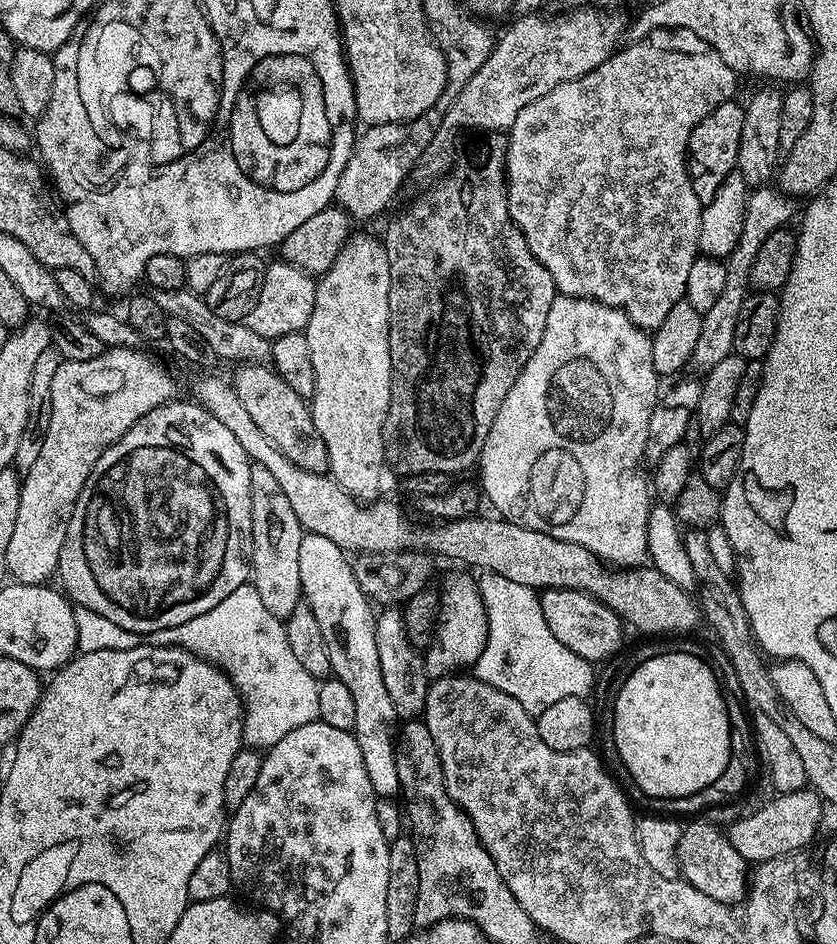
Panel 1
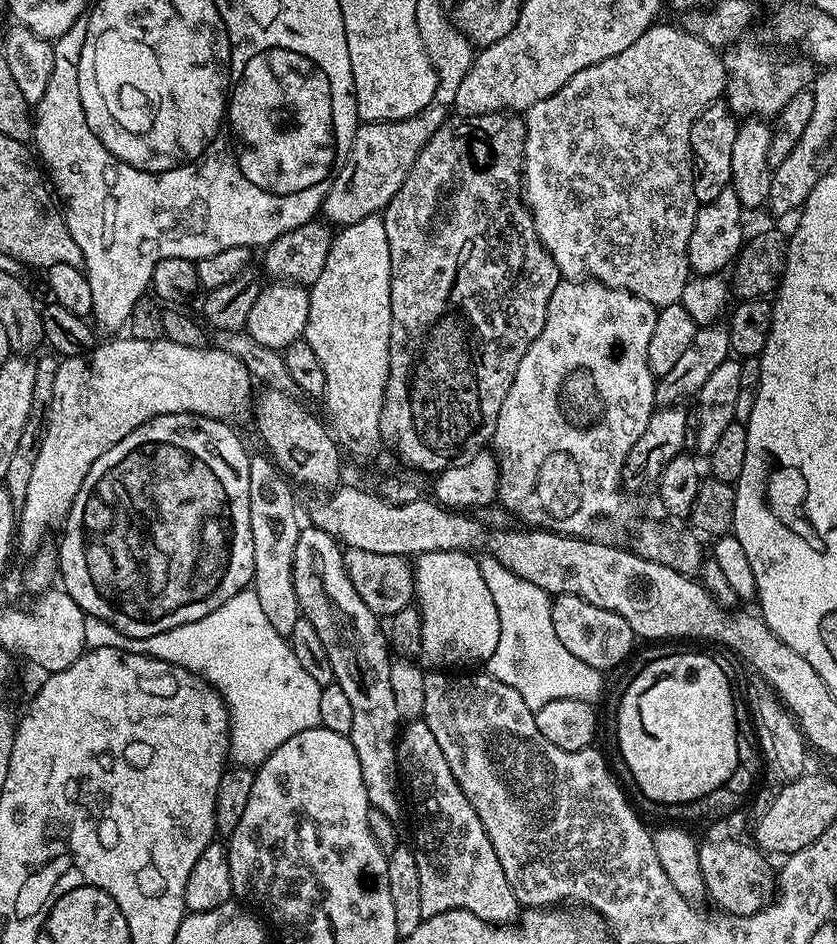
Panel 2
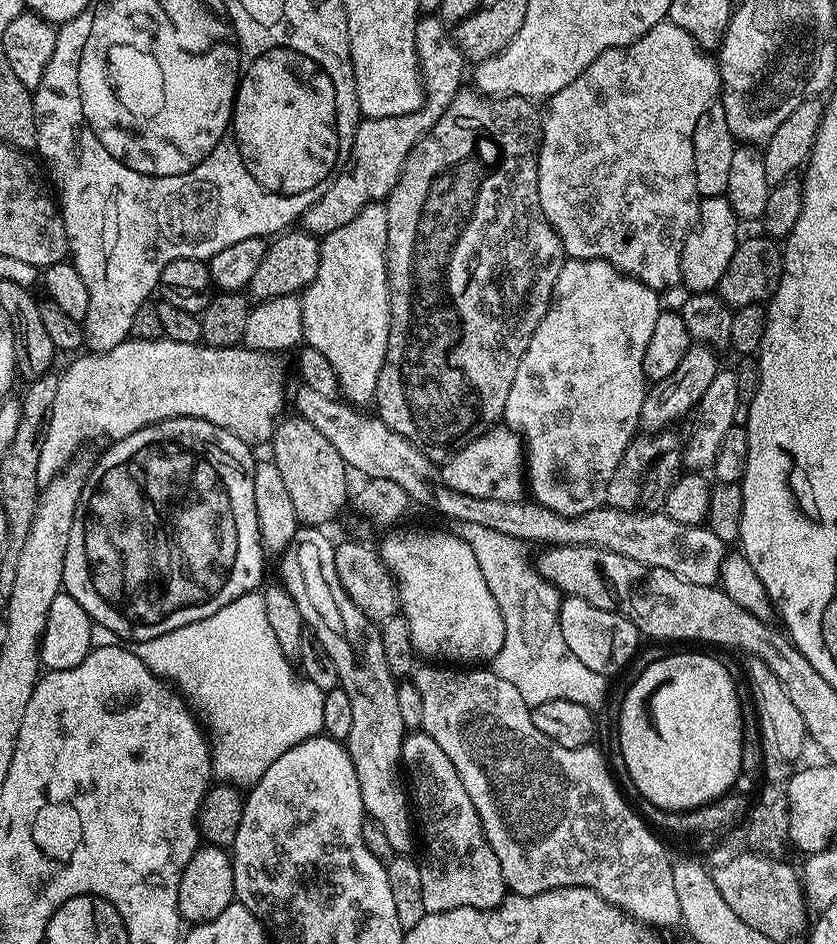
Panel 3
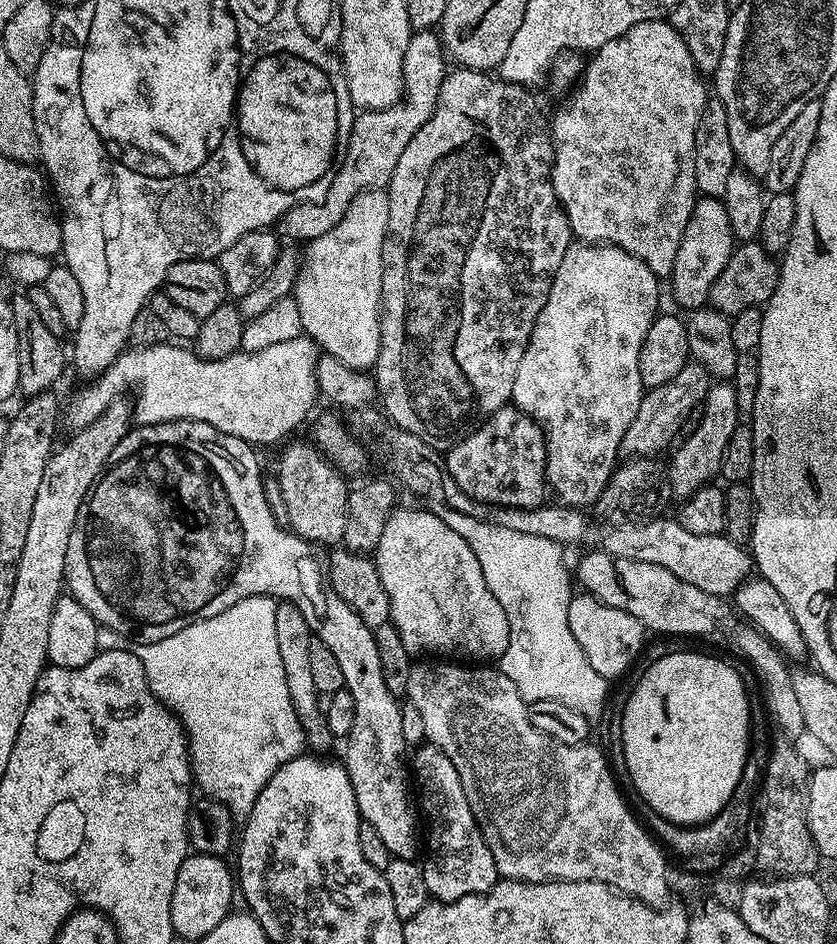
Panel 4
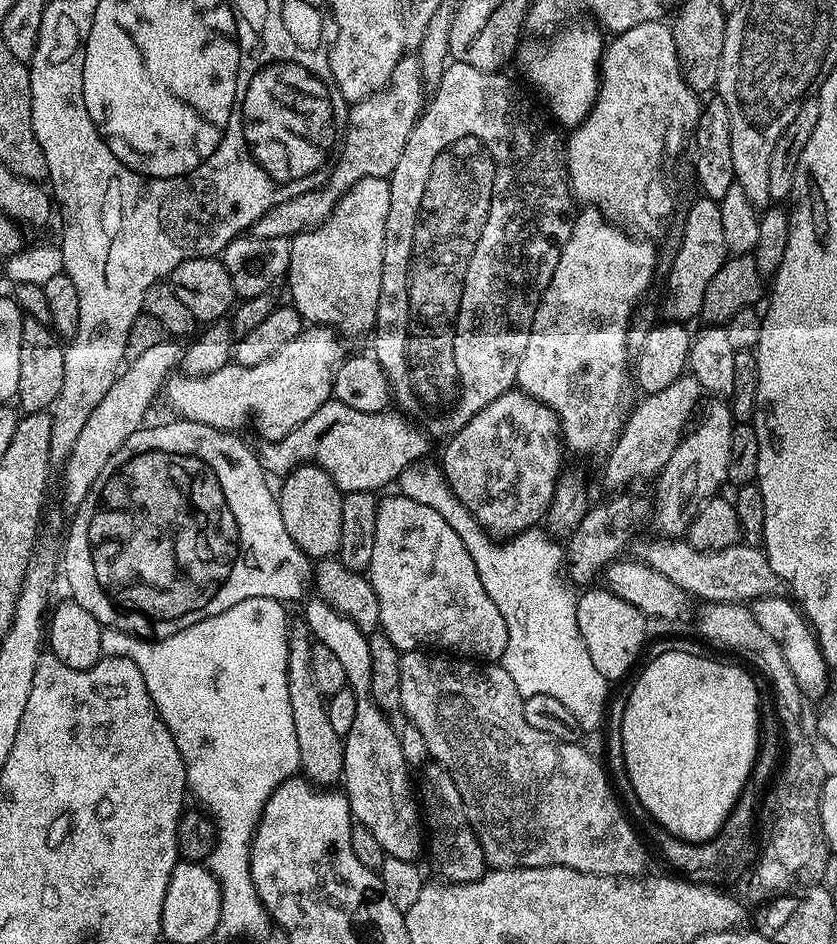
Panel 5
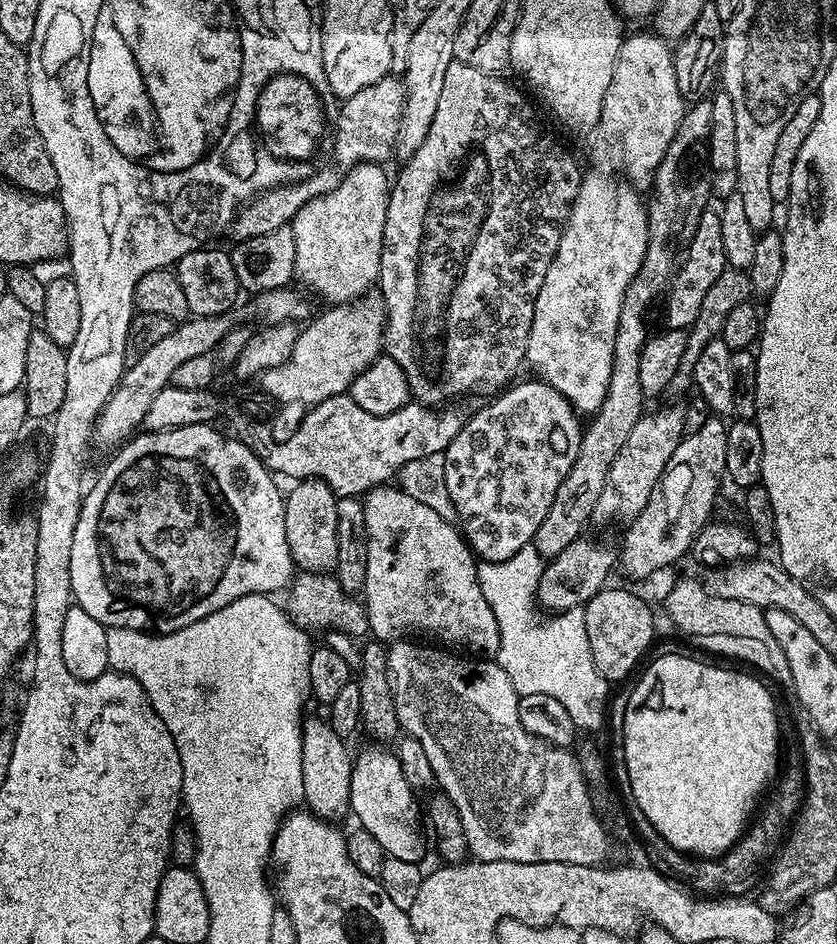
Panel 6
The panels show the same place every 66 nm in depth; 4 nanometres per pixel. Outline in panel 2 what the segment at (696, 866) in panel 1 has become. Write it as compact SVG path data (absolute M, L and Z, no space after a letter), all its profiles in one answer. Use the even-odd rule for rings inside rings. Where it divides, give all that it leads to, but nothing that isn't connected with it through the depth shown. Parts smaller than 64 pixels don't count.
M708 840L699 845L698 866L704 879L705 893L725 913L734 916L749 916L762 910L774 896L774 868L768 865L769 857L751 843L743 844L740 840Z

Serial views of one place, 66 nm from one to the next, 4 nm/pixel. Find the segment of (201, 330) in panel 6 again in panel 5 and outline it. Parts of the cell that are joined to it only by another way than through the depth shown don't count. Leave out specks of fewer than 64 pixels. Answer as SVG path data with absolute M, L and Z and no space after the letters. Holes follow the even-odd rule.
M165 338L158 346L131 357L126 367L117 376L114 386L106 390L106 398L94 406L90 418L86 418L86 426L82 426L82 434L78 434L78 442L70 450L68 459L63 461L64 468L64 504L69 510L79 508L80 503L90 494L94 482L98 482L98 474L106 470L106 462L121 448L139 428L145 427L144 415L152 408L156 394L161 393L166 379L179 365L182 355L181 345Z

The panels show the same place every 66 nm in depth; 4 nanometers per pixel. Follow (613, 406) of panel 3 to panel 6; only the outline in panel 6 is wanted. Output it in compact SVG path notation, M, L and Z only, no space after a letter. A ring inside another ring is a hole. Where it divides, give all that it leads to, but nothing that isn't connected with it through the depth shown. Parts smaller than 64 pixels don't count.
M592 172L580 181L580 189L572 203L572 209L568 215L568 221L564 224L564 233L560 235L558 250L550 262L550 270L546 270L546 278L542 278L542 290L538 290L538 298L534 302L534 322L530 322L530 338L528 339L527 367L532 367L537 377L572 404L577 413L595 414L602 406L602 398L606 398L606 388L610 382L610 368L614 358L614 334L618 330L618 314L622 314L622 298L626 294L626 286L630 286L630 280L634 274L638 274L638 266L642 266L642 260L646 258L646 246L648 245L648 210L641 193L628 183L627 179L619 175L607 176L604 172Z

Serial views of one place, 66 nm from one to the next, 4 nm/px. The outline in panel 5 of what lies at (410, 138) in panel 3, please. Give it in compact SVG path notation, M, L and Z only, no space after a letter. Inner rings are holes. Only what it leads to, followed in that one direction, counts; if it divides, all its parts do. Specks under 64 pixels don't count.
M415 55L401 56L390 82L381 92L375 92L364 100L351 105L348 110L348 127L344 130L344 142L333 163L332 172L325 184L315 192L298 194L286 202L278 202L262 218L252 223L251 235L258 238L291 238L307 228L317 228L331 214L334 206L362 178L391 177L402 150L414 130L416 121L424 111L426 103L426 85L422 78L420 61Z

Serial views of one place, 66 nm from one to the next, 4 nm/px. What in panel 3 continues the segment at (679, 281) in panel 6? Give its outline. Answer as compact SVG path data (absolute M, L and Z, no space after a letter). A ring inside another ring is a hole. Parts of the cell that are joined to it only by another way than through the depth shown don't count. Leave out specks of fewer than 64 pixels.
M727 195L706 196L701 199L696 222L682 246L680 284L688 287L689 293L719 289L722 274L726 274L726 266L730 266L730 258L734 258L734 250L741 235L739 226L741 227L738 217L734 214Z

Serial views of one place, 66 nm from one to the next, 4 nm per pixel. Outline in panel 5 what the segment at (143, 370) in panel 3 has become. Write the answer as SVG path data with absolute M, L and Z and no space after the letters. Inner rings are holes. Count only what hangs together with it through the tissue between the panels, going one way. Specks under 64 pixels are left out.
M308 326L294 338L294 342L286 342L278 354L266 358L266 362L258 362L258 366L242 366L238 363L222 366L222 370L214 370L214 374L205 376L189 376L187 374L172 374L166 380L166 394L168 390L168 404L173 408L177 417L193 420L211 428L221 430L240 430L248 419L256 427L257 437L260 440L281 440L290 434L318 406L322 406L332 396L332 376L340 361L345 359L345 341L338 335L336 329L323 326Z

